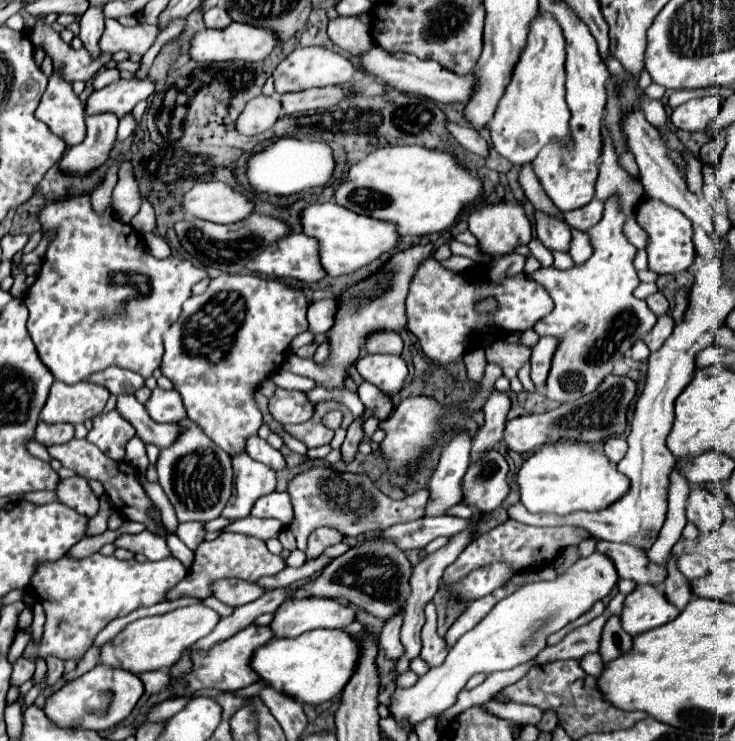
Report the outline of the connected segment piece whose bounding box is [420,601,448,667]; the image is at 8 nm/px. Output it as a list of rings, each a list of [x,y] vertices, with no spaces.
[[[432,601],[426,603],[424,615],[426,615],[426,623],[422,627],[422,653],[420,653],[420,657],[426,663],[430,663],[432,667],[436,667],[444,661],[448,651],[444,649],[444,639],[438,637],[438,633],[436,633],[436,607]]]

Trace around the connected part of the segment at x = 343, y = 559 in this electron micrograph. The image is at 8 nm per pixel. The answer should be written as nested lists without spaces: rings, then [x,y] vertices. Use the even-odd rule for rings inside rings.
[[[366,541],[362,545],[354,545],[348,553],[336,557],[314,581],[290,591],[290,599],[306,599],[306,597],[332,597],[346,599],[368,613],[388,621],[392,613],[398,613],[408,599],[410,593],[410,575],[412,565],[406,553],[388,541]]]

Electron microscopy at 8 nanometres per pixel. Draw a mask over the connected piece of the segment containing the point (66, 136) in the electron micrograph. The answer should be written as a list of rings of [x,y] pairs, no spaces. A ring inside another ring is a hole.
[[[58,73],[50,77],[48,89],[36,109],[36,119],[44,121],[68,147],[78,145],[86,137],[84,105],[78,95],[74,95],[72,85]]]

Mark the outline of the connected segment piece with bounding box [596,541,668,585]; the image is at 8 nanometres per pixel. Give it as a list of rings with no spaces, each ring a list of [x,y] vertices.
[[[598,541],[596,551],[608,553],[616,561],[616,569],[622,579],[632,579],[638,585],[650,583],[650,585],[662,585],[668,571],[662,565],[656,565],[648,559],[648,551],[636,549],[634,545],[626,543],[610,543],[610,541]]]

